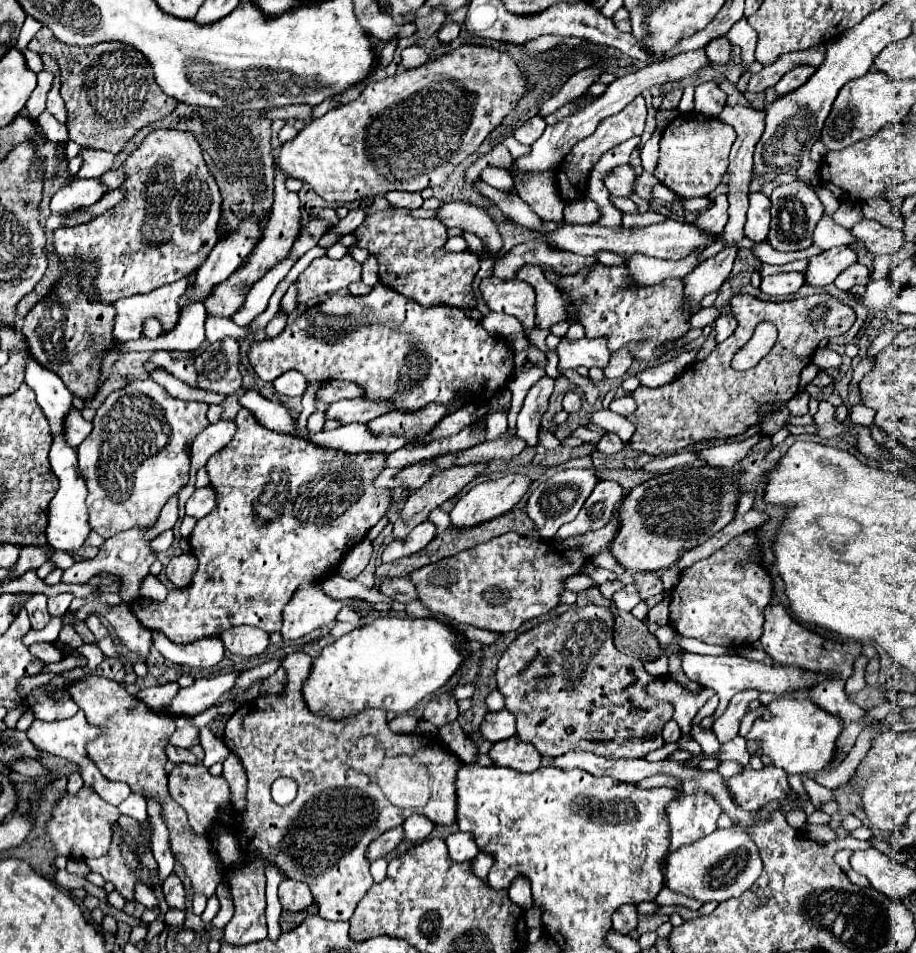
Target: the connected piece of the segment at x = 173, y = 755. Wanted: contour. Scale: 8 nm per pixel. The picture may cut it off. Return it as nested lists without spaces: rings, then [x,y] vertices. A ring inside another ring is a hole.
[[[166,746],[166,756],[168,756],[168,760],[174,762],[174,764],[182,764],[182,762],[186,762],[186,764],[198,764],[198,758],[196,758],[192,752],[188,752],[188,750],[178,750],[178,748],[174,748],[174,746]]]

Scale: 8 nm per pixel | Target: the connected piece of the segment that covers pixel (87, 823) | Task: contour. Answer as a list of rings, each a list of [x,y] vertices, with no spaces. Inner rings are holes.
[[[84,786],[76,796],[66,794],[58,800],[58,804],[54,806],[54,816],[46,824],[46,830],[58,854],[72,856],[74,852],[74,858],[98,858],[100,854],[108,852],[112,840],[112,822],[114,806],[108,806],[100,796],[96,796],[90,788]]]

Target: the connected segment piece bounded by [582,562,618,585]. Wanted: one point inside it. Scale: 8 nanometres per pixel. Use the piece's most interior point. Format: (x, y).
(599, 575)

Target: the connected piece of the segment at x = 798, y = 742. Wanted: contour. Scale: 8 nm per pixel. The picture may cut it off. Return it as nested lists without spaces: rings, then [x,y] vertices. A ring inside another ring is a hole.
[[[806,696],[782,698],[766,704],[768,716],[758,718],[752,730],[746,734],[748,742],[758,742],[758,750],[766,754],[774,766],[786,770],[788,774],[808,774],[828,768],[836,758],[836,740],[844,730],[844,724],[838,716],[828,714],[818,708]],[[814,758],[814,766],[812,766]]]

